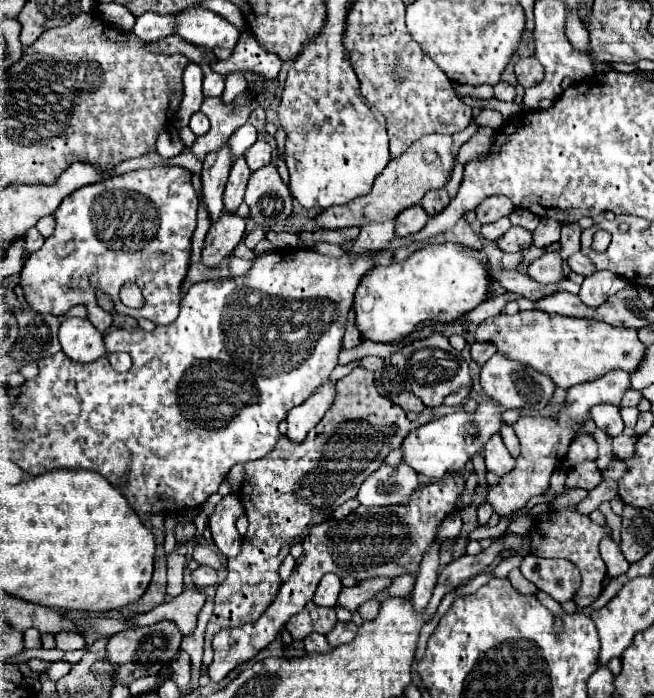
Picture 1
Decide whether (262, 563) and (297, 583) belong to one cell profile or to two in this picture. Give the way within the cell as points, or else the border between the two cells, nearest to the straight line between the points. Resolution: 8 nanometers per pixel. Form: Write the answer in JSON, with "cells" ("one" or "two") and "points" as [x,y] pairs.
{"cells":"two","points":[[221,631],[242,627],[257,621],[275,600],[282,582]]}

